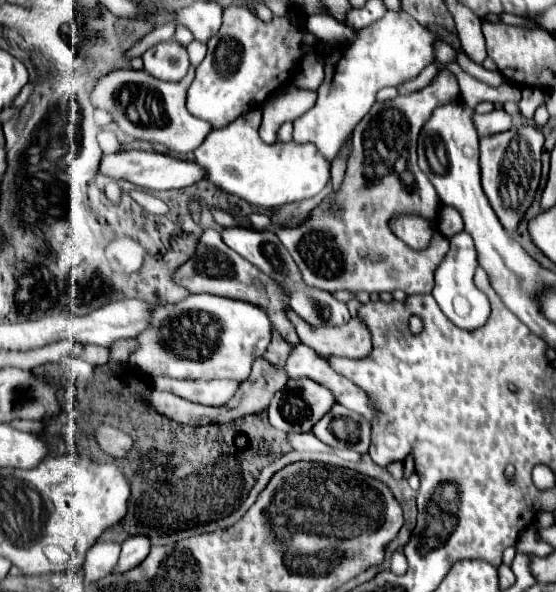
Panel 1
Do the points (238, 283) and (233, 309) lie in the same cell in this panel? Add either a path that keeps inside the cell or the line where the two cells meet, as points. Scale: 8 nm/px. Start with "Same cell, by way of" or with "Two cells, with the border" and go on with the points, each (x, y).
Two cells, with the border (190, 295), (212, 294), (248, 302), (263, 309), (269, 315), (273, 330)

